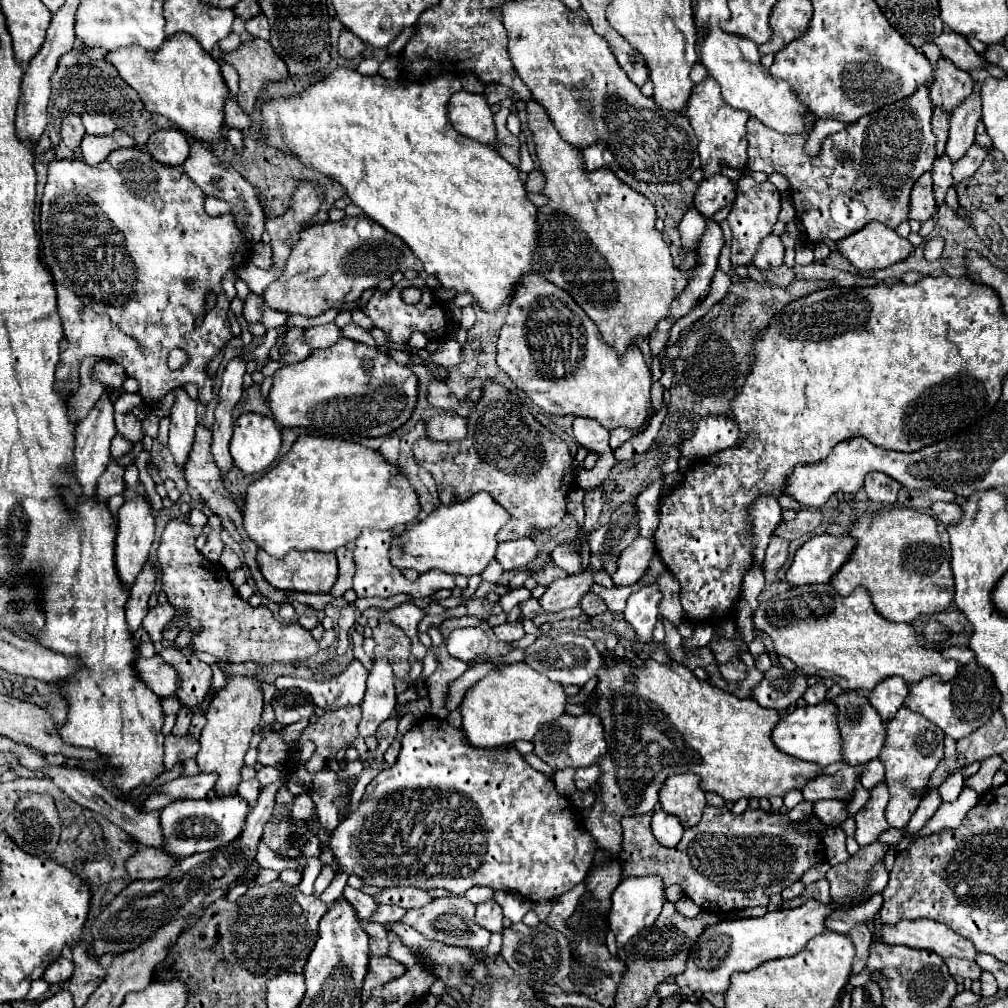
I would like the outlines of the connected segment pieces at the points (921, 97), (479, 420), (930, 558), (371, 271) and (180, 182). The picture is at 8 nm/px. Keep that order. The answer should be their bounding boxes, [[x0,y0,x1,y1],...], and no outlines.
[[746,84,936,242],[414,380,578,542],[832,508,954,622],[262,214,422,318],[40,148,250,406]]

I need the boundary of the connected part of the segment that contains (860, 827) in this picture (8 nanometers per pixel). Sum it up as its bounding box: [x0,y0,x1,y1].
[854,784,888,846]

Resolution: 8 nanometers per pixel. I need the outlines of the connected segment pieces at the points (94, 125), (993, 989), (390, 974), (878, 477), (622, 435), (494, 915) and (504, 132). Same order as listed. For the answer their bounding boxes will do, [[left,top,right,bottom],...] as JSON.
[[81,112,112,136],[980,972,998,998],[360,956,404,1002],[864,472,902,504],[609,405,654,450],[476,900,504,932],[494,108,520,164]]

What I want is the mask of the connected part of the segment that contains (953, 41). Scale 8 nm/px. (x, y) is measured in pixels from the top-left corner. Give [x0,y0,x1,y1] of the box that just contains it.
[934,30,984,72]

